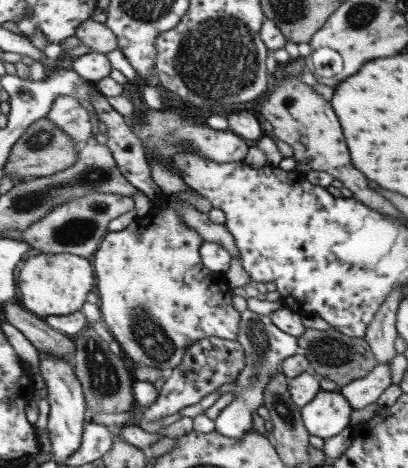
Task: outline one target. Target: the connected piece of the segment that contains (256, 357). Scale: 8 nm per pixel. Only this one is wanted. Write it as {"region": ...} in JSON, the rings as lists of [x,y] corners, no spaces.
{"region":[[[245,310],[241,314],[239,337],[240,344],[243,346],[244,352],[246,353],[246,364],[244,368],[240,371],[239,377],[236,378],[235,383],[237,383],[237,388],[235,391],[231,391],[236,395],[236,398],[225,407],[217,418],[214,420],[215,430],[217,430],[221,435],[239,440],[240,437],[246,435],[253,431],[253,412],[257,412],[257,408],[263,404],[264,405],[264,389],[269,383],[271,376],[274,376],[275,372],[281,372],[280,365],[283,360],[288,357],[303,353],[300,345],[297,344],[297,338],[281,331],[271,320],[269,315],[260,315],[250,310]]]}

